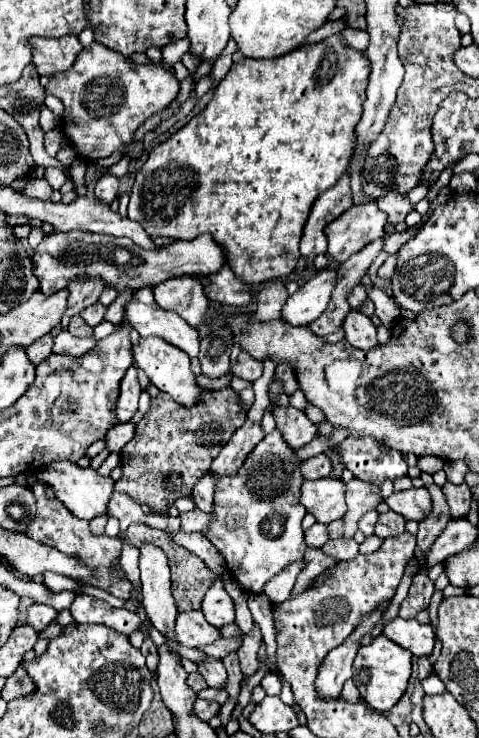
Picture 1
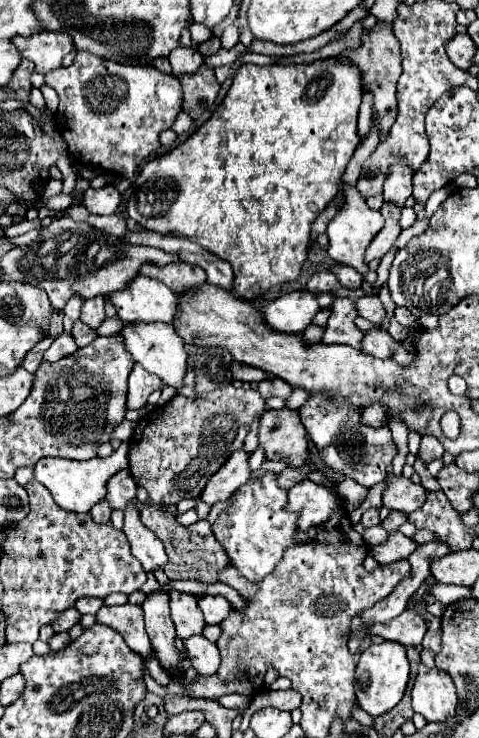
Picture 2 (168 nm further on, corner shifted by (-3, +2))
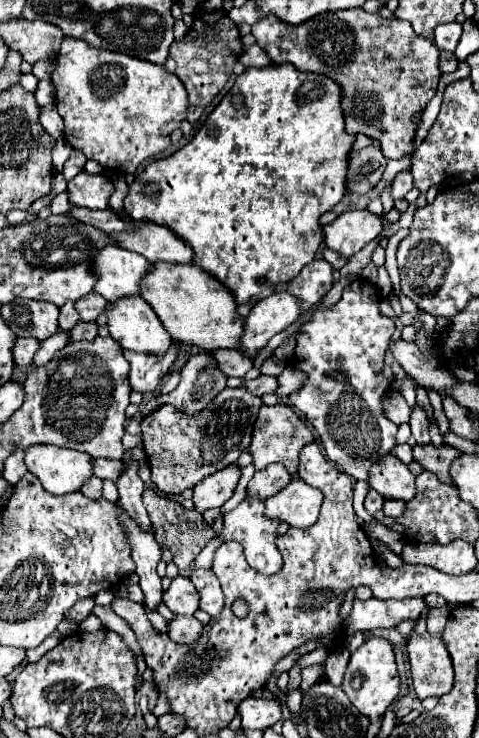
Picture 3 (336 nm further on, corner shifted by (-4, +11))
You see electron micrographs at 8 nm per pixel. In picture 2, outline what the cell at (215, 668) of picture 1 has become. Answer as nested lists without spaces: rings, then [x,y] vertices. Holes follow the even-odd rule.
[[[196,634],[184,640],[184,648],[186,648],[186,658],[190,660],[192,668],[200,674],[200,676],[210,676],[218,670],[220,666],[220,652],[216,648],[214,642],[206,640],[204,636]]]

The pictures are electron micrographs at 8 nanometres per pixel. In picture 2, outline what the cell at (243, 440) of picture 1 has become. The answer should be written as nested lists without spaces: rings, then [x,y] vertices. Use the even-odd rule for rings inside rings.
[[[244,450],[234,452],[228,458],[226,466],[222,466],[222,470],[218,470],[214,478],[210,478],[206,490],[202,490],[200,494],[200,500],[204,500],[208,506],[214,506],[216,502],[224,502],[248,480],[250,480],[248,454]]]

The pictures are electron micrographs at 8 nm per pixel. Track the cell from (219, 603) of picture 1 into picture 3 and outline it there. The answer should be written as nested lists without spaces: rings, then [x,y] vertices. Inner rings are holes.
[[[199,569],[191,575],[191,581],[201,595],[201,603],[199,603],[201,609],[207,611],[211,617],[219,615],[221,609],[225,607],[225,599],[223,599],[223,591],[221,591],[219,581],[213,575],[213,571],[211,569]]]

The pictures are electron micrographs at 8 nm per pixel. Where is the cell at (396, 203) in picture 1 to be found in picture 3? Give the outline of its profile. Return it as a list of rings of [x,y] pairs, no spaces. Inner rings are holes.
[[[343,9],[335,13],[321,13],[303,25],[287,25],[275,17],[265,17],[253,25],[257,45],[267,51],[275,65],[291,63],[299,71],[313,71],[331,77],[341,83],[343,89],[343,113],[345,129],[351,135],[365,133],[381,143],[387,159],[403,159],[415,153],[415,125],[411,125],[411,113],[425,109],[435,95],[439,83],[439,49],[423,37],[415,37],[411,25],[399,19],[383,19],[377,13],[365,13],[363,9]]]

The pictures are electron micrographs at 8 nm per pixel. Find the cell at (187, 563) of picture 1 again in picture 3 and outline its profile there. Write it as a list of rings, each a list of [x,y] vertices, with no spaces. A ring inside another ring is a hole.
[[[153,489],[143,491],[143,503],[145,503],[145,509],[149,513],[151,523],[155,525],[155,539],[159,541],[161,547],[167,547],[173,553],[173,563],[181,571],[187,569],[193,563],[193,559],[197,557],[197,553],[207,545],[207,541],[211,541],[215,537],[213,527],[203,519],[203,515],[197,509],[187,511],[185,507],[181,507],[181,503],[171,501],[167,497],[161,497]]]

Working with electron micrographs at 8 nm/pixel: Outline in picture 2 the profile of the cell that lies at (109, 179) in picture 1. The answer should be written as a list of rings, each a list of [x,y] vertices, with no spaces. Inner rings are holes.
[[[108,184],[100,190],[94,190],[94,188],[88,188],[84,194],[82,194],[82,204],[92,212],[92,214],[114,214],[118,204],[120,204],[120,192]]]

